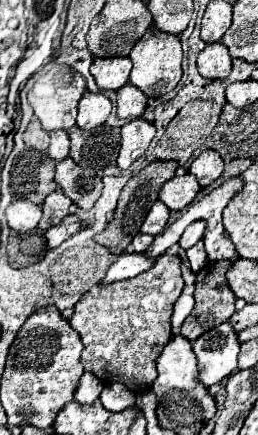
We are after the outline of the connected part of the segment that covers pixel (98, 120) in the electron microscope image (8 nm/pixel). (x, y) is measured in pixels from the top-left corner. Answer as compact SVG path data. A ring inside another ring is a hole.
M89 93L79 101L79 115L77 115L77 127L79 129L97 129L101 127L111 113L111 101L101 93Z

